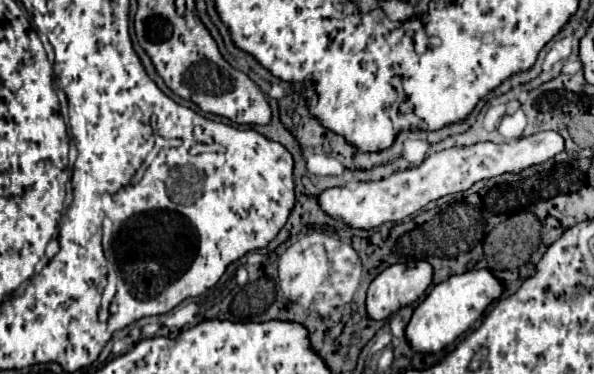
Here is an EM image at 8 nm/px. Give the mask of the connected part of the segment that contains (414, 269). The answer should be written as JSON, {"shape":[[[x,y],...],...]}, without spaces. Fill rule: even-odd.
{"shape":[[[416,262],[416,264],[394,264],[388,266],[384,272],[380,272],[370,288],[368,288],[368,298],[366,298],[366,310],[368,310],[368,318],[370,320],[386,320],[388,316],[392,316],[394,312],[398,312],[404,306],[414,304],[416,300],[420,300],[428,286],[432,282],[432,266],[428,262]]]}

